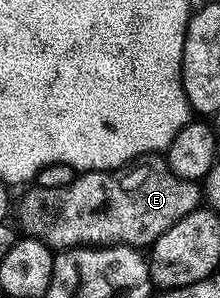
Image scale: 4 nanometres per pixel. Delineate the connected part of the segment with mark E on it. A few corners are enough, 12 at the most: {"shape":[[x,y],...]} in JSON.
{"shape":[[162,156],[30,188],[16,218],[55,251],[149,248],[199,209]]}

